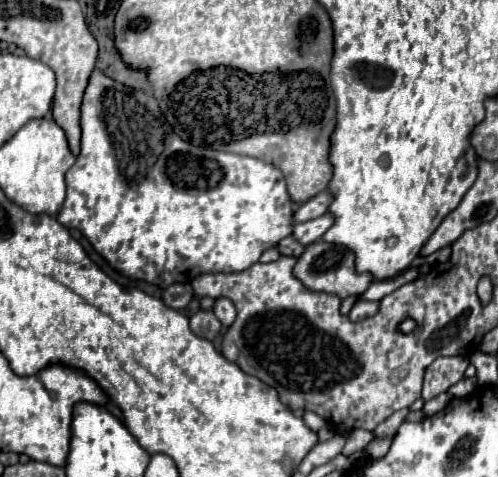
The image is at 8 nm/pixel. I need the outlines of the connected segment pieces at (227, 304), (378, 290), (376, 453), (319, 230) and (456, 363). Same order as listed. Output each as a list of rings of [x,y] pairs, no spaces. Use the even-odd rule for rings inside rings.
[[[217,299],[213,313],[215,313],[215,317],[221,321],[223,327],[231,327],[231,323],[233,323],[235,317],[237,317],[235,305],[233,305],[229,299]]]
[[[411,267],[409,271],[405,271],[403,275],[391,279],[391,281],[373,281],[369,285],[369,289],[363,295],[359,295],[359,299],[363,299],[363,301],[381,301],[385,295],[393,293],[395,289],[399,289],[401,285],[405,285],[409,281],[415,281],[417,277],[419,277],[419,267]]]
[[[373,439],[369,445],[367,445],[367,449],[365,449],[365,453],[369,455],[369,457],[383,457],[385,453],[387,453],[387,449],[389,449],[389,445],[391,445],[391,439]]]
[[[321,215],[317,219],[311,219],[311,221],[305,221],[305,223],[297,223],[293,227],[293,233],[291,237],[295,241],[299,241],[301,245],[309,245],[309,243],[315,243],[317,239],[321,239],[321,235],[333,225],[333,217],[331,215]]]
[[[439,357],[427,367],[421,399],[429,401],[463,379],[469,361],[465,357]]]

